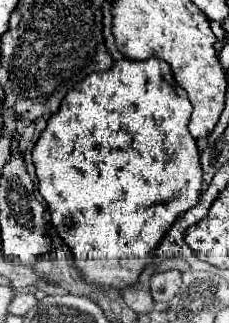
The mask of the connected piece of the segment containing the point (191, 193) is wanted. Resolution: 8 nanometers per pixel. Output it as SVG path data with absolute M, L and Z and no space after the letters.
M122 59L122 61L114 63L114 67L110 71L88 75L84 81L80 81L66 95L66 99L62 101L58 113L48 119L46 129L42 131L40 139L36 141L36 145L32 149L32 161L34 161L36 177L38 177L38 191L44 197L44 201L48 203L48 211L52 215L50 221L56 227L58 235L62 237L62 241L70 247L70 251L74 255L74 265L82 271L82 275L86 277L88 283L110 285L110 287L116 287L116 289L122 289L122 287L128 287L128 285L136 283L136 279L138 279L140 271L144 269L144 265L150 263L152 253L154 253L156 245L160 243L162 235L170 229L170 225L176 221L178 215L186 213L200 199L202 167L200 167L196 141L192 139L192 135L188 131L188 123L190 123L190 115L192 115L192 103L190 103L188 95L178 85L174 85L174 83L170 83L166 79L174 79L172 77L172 69L170 69L170 65L166 61L160 61L160 59L146 59L146 61Z

